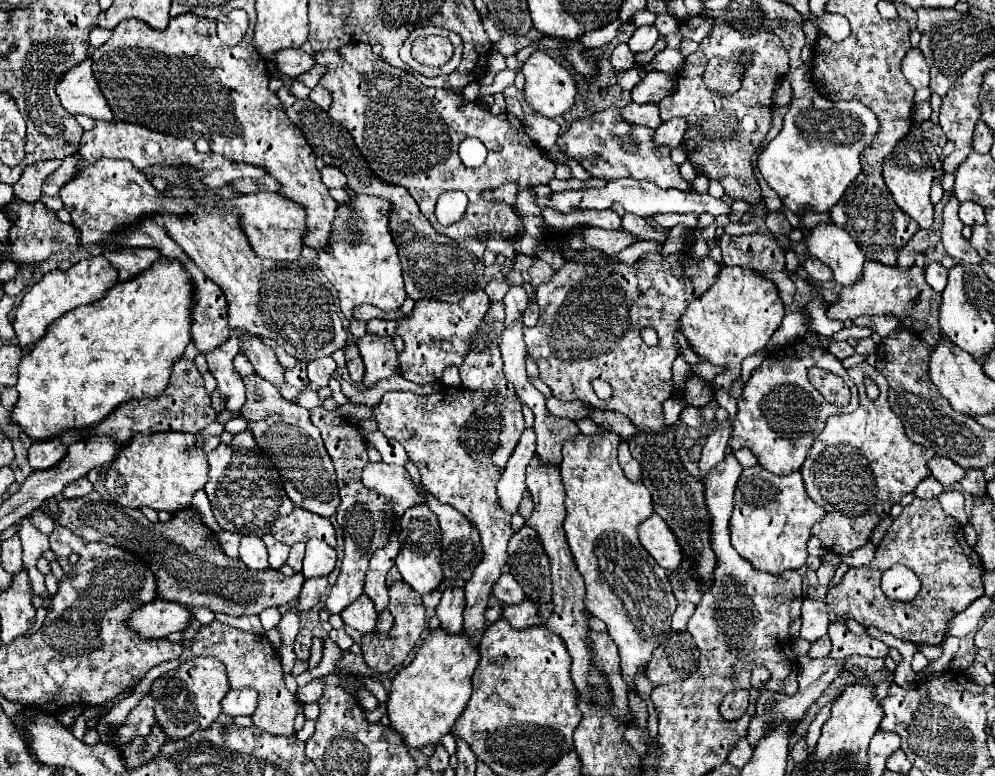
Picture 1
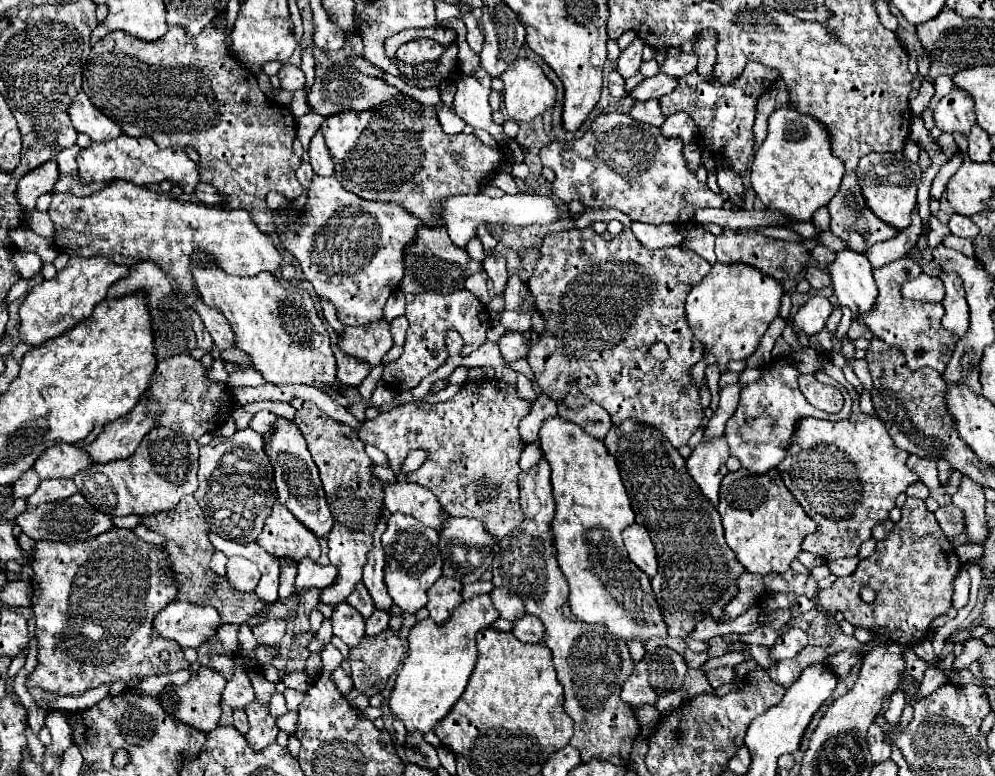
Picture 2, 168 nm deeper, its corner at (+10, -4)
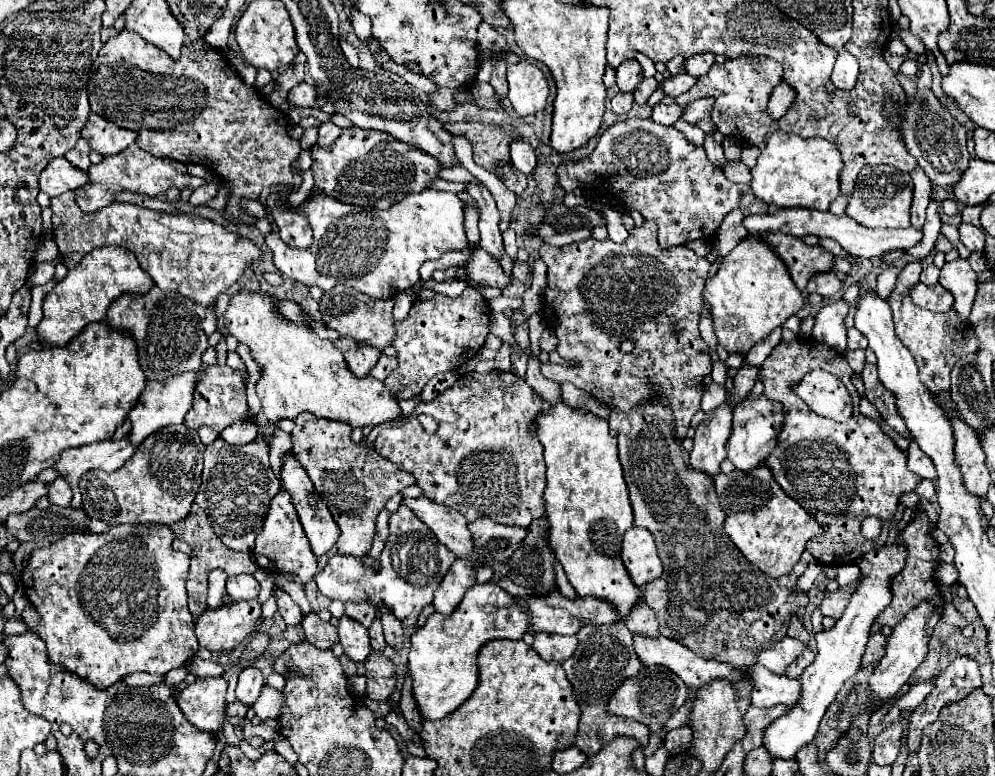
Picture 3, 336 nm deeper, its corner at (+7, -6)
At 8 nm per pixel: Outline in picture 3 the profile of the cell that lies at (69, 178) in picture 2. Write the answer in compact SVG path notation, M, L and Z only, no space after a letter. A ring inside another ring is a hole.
M80 138L80 140L76 142L76 146L74 146L72 150L68 150L68 154L66 154L64 158L68 158L68 160L70 160L74 166L78 166L80 170L86 170L86 166L90 166L88 154L90 154L90 146L88 146L88 142L86 142L84 138Z

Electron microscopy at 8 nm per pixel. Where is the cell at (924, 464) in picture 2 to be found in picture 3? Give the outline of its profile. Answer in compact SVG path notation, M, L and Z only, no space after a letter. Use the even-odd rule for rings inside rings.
M916 440L910 442L910 452L908 452L908 468L916 474L920 474L922 478L934 480L936 478L936 468L932 466L932 460L920 450L920 446L916 446Z

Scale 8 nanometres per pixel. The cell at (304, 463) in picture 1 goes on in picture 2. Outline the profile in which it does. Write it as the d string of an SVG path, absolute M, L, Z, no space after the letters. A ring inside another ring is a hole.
M279 416L263 440L265 440L265 454L269 456L273 470L275 470L275 486L277 486L279 502L303 526L307 526L311 532L315 532L315 536L319 536L319 538L327 536L331 526L333 526L333 518L331 518L331 510L329 510L327 500L325 500L325 490L323 490L319 472L317 472L317 466L307 450L305 438L301 436L301 430L297 428L297 424L293 420Z

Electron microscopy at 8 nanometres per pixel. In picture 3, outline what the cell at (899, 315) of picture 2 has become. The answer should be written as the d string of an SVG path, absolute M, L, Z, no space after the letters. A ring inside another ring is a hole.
M912 260L908 262L896 282L896 288L892 290L888 304L892 308L894 314L894 326L896 326L896 336L902 340L902 344L912 352L918 370L920 370L920 380L926 384L926 388L936 396L940 392L950 390L950 370L952 366L964 356L964 354L972 354L978 350L976 344L976 334L972 330L970 322L960 322L958 314L954 310L946 312L946 314L938 314L938 312L928 312L916 304L912 304L912 298L908 294L908 290L912 286L916 286L920 280L920 272L922 272L922 264L920 260Z

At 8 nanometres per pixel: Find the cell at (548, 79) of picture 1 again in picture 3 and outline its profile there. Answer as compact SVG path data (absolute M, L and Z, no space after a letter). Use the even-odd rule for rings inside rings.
M520 60L518 64L508 66L508 100L514 106L518 116L534 116L544 110L548 98L548 82L540 68Z

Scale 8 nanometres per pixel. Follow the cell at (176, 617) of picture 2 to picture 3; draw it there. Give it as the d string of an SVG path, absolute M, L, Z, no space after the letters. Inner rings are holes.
M246 600L206 610L196 618L198 644L210 652L232 652L262 624L262 604Z

